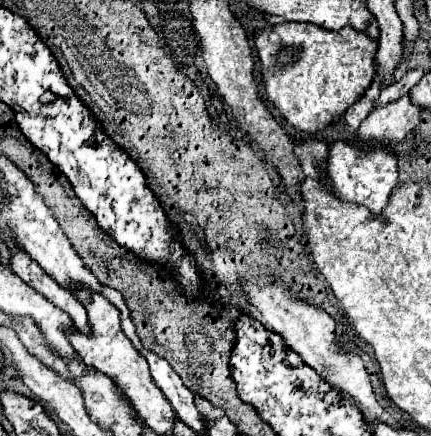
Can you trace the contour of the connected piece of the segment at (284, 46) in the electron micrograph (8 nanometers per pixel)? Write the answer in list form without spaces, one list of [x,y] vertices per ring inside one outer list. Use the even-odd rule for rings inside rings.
[[[284,22],[262,30],[256,38],[258,58],[266,96],[276,104],[280,114],[304,132],[316,134],[334,118],[340,118],[374,80],[376,40],[352,26],[338,32],[326,32],[314,24]]]

